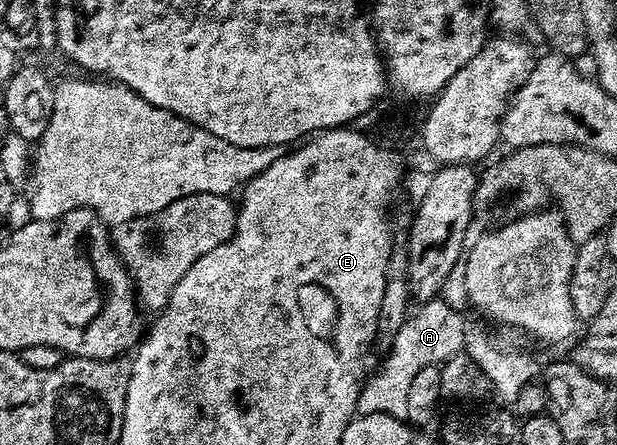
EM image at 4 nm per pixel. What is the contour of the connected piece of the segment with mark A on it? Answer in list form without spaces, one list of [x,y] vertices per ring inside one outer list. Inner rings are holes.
[[[434,298],[422,303],[419,312],[408,317],[401,330],[393,338],[390,351],[384,357],[379,372],[371,377],[360,389],[360,403],[365,405],[366,413],[387,413],[394,418],[406,417],[408,408],[406,400],[410,385],[421,368],[430,365],[442,365],[453,356],[462,353],[463,329],[452,322],[456,320],[456,312],[442,298]]]

